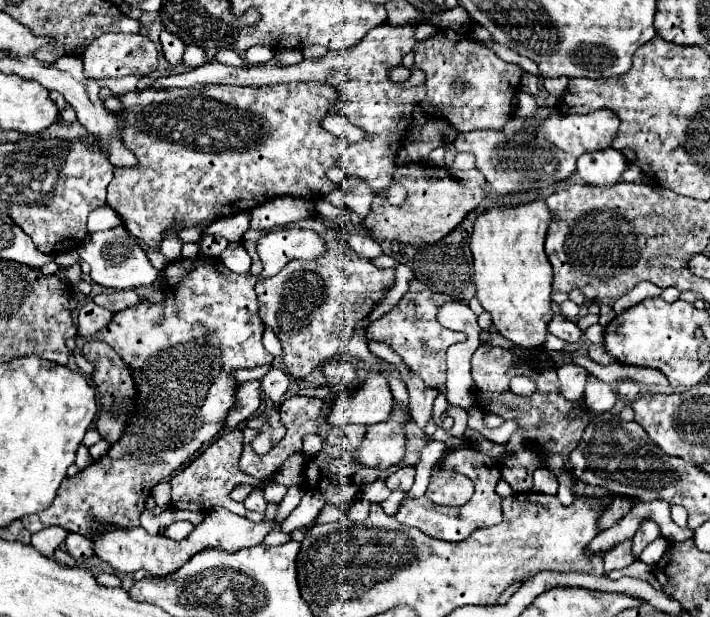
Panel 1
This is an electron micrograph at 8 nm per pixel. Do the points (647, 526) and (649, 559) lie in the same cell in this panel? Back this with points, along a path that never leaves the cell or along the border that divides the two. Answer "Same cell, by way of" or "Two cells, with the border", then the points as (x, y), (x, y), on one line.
Two cells, with the border (639, 559), (642, 551), (661, 534)

